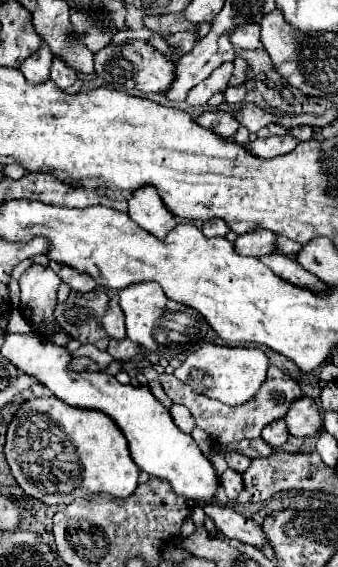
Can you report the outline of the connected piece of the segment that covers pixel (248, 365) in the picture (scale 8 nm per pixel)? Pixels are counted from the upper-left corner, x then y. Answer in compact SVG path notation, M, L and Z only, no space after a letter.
M204 344L196 352L192 352L182 362L180 368L174 370L174 376L186 382L198 394L236 406L256 394L258 386L262 386L262 382L266 380L266 370L268 370L268 358L260 348L230 348L230 346Z

